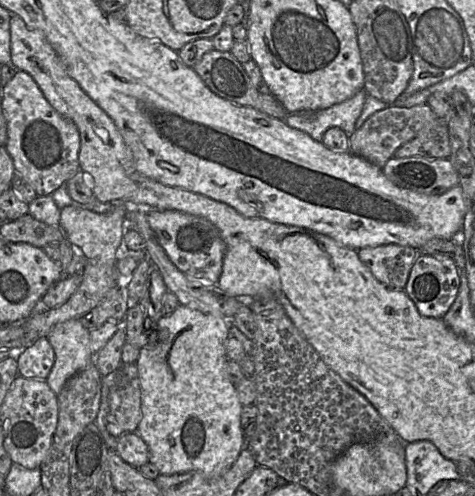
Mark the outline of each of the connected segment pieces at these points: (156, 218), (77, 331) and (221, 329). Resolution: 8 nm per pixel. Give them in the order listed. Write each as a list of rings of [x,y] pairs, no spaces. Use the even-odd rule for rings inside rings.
[[[150,210],[145,216],[169,259],[189,280],[197,280],[203,285],[217,285],[226,244],[210,221],[179,210]]]
[[[73,318],[55,325],[47,336],[54,349],[55,362],[45,380],[54,393],[58,394],[70,377],[94,362],[89,332],[79,318]]]
[[[180,304],[170,315],[164,315],[155,324],[157,341],[140,348],[140,355],[136,362],[140,384],[141,384],[141,411],[142,418],[138,425],[137,432],[146,442],[149,448],[149,462],[153,463],[162,475],[173,475],[189,471],[200,472],[206,478],[214,478],[225,473],[237,460],[242,451],[244,435],[241,429],[241,404],[237,390],[229,379],[227,372],[228,356],[226,342],[229,338],[229,331],[225,320],[219,316],[209,313],[202,313],[199,310],[191,309]]]

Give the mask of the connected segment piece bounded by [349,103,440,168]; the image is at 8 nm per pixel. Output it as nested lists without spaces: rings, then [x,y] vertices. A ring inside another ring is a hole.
[[[426,103],[412,107],[388,105],[368,117],[360,128],[349,135],[349,151],[382,168],[399,147],[412,140],[425,126],[437,119],[440,118]]]

